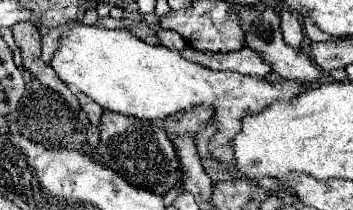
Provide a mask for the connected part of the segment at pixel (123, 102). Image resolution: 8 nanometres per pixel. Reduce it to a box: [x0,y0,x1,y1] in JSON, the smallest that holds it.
[52,24,304,164]

